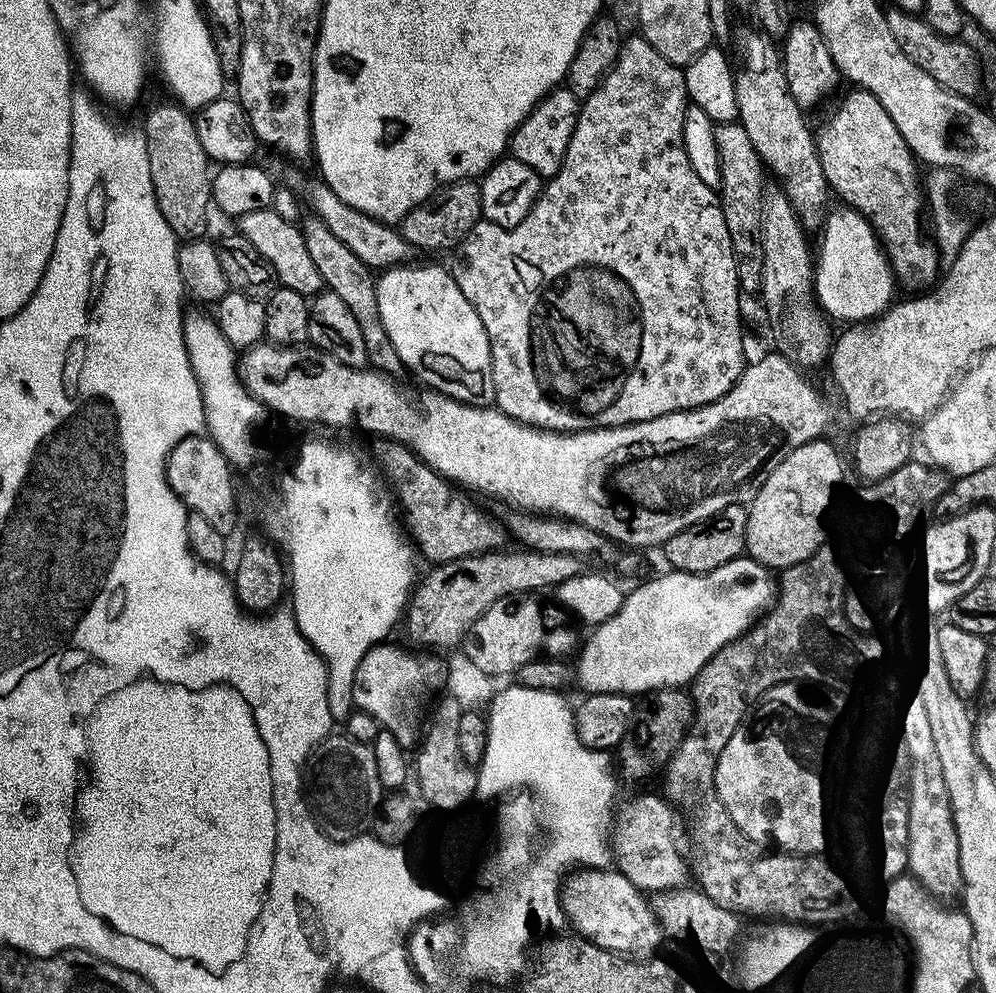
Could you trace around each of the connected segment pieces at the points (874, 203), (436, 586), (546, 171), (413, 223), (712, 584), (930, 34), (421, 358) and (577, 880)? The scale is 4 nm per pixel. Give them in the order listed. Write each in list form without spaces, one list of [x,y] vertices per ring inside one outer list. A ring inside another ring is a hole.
[[[853,87],[851,91],[815,133],[826,182],[847,207],[855,208],[875,229],[892,265],[893,277],[908,288],[916,288],[912,290],[927,289],[942,267],[935,245],[927,235],[924,237],[924,224],[920,221],[922,180],[916,177],[918,161],[878,98],[864,88]]]
[[[535,550],[508,551],[479,552],[476,556],[463,556],[429,567],[424,581],[415,585],[406,608],[409,638],[414,643],[421,644],[424,647],[421,649],[424,650],[452,648],[469,635],[472,623],[494,601],[503,596],[532,594],[537,591],[535,588],[555,589],[561,582],[579,576],[582,571],[582,560],[579,556]]]
[[[567,86],[553,88],[514,130],[510,141],[510,155],[518,162],[530,166],[530,170],[537,172],[541,178],[556,176],[566,158],[566,146],[570,146],[581,103],[581,97],[575,96]]]
[[[459,180],[437,188],[428,199],[414,206],[414,210],[410,210],[400,221],[398,231],[403,240],[412,244],[413,249],[425,248],[428,252],[436,252],[439,248],[452,250],[481,220],[481,210],[482,194],[479,183],[476,180]]]
[[[747,555],[739,556],[736,560],[726,562],[722,566],[718,566],[709,572],[678,572],[668,570],[665,576],[656,576],[653,580],[648,580],[645,584],[637,586],[633,592],[629,591],[624,598],[624,604],[618,610],[618,614],[614,614],[606,622],[595,625],[592,637],[583,644],[579,649],[580,657],[574,663],[574,680],[578,685],[581,684],[588,694],[637,694],[636,692],[644,692],[643,694],[651,694],[662,688],[678,688],[681,686],[691,685],[696,675],[702,670],[702,666],[706,666],[706,662],[710,662],[710,658],[714,658],[714,654],[718,654],[718,650],[722,650],[730,642],[734,642],[738,637],[743,636],[753,624],[756,623],[758,617],[773,603],[774,597],[777,595],[778,588],[774,583],[774,576],[764,565],[759,564],[757,560],[749,558]]]
[[[895,6],[889,7],[886,13],[895,41],[898,42],[911,62],[920,66],[934,78],[935,82],[938,82],[941,87],[947,88],[949,92],[969,98],[974,96],[973,93],[980,84],[980,70],[978,60],[970,45],[963,44],[963,39],[949,38],[930,30],[923,15],[904,12]]]
[[[416,263],[383,269],[376,282],[378,314],[391,345],[421,385],[463,404],[491,405],[492,359],[482,318],[466,302],[466,294],[458,290],[458,282],[445,265]]]
[[[589,867],[587,870],[573,871],[563,881],[562,901],[567,921],[577,928],[573,929],[583,939],[592,941],[592,943],[608,952],[644,962],[655,957],[659,953],[656,951],[659,950],[660,943],[665,943],[665,934],[656,920],[649,897],[633,886],[618,870]]]

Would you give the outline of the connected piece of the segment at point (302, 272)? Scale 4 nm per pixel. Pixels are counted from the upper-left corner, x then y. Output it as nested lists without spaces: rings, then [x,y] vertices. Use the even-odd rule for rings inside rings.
[[[270,207],[239,217],[238,224],[239,235],[247,239],[250,246],[254,246],[258,254],[273,267],[277,281],[283,287],[309,298],[324,288],[323,278],[318,274],[314,262],[310,262],[310,250],[306,250],[303,231],[295,223],[282,218]]]

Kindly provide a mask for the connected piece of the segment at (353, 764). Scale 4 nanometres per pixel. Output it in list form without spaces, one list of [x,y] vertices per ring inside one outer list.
[[[336,735],[325,736],[313,748],[304,765],[302,791],[313,820],[329,838],[339,842],[363,837],[371,829],[386,789],[380,784],[373,745]]]

